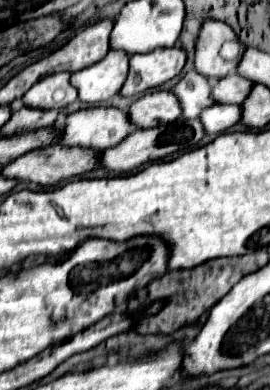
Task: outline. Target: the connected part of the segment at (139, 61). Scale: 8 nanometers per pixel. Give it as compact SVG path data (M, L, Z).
M158 47L144 55L132 55L130 73L124 87L120 89L120 95L130 97L146 89L158 87L174 79L184 65L186 65L186 51L178 47L170 47L170 49Z

